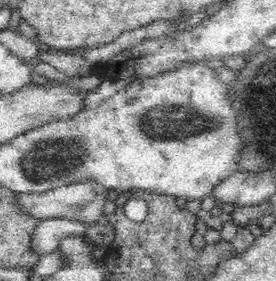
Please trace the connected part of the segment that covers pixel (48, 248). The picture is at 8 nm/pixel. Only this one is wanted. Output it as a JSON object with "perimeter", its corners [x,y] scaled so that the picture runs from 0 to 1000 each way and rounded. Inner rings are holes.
{"perimeter":[[[254,779],[141,783],[116,836],[109,883],[145,915],[192,900],[217,858],[257,833],[304,833],[315,794]]]}

